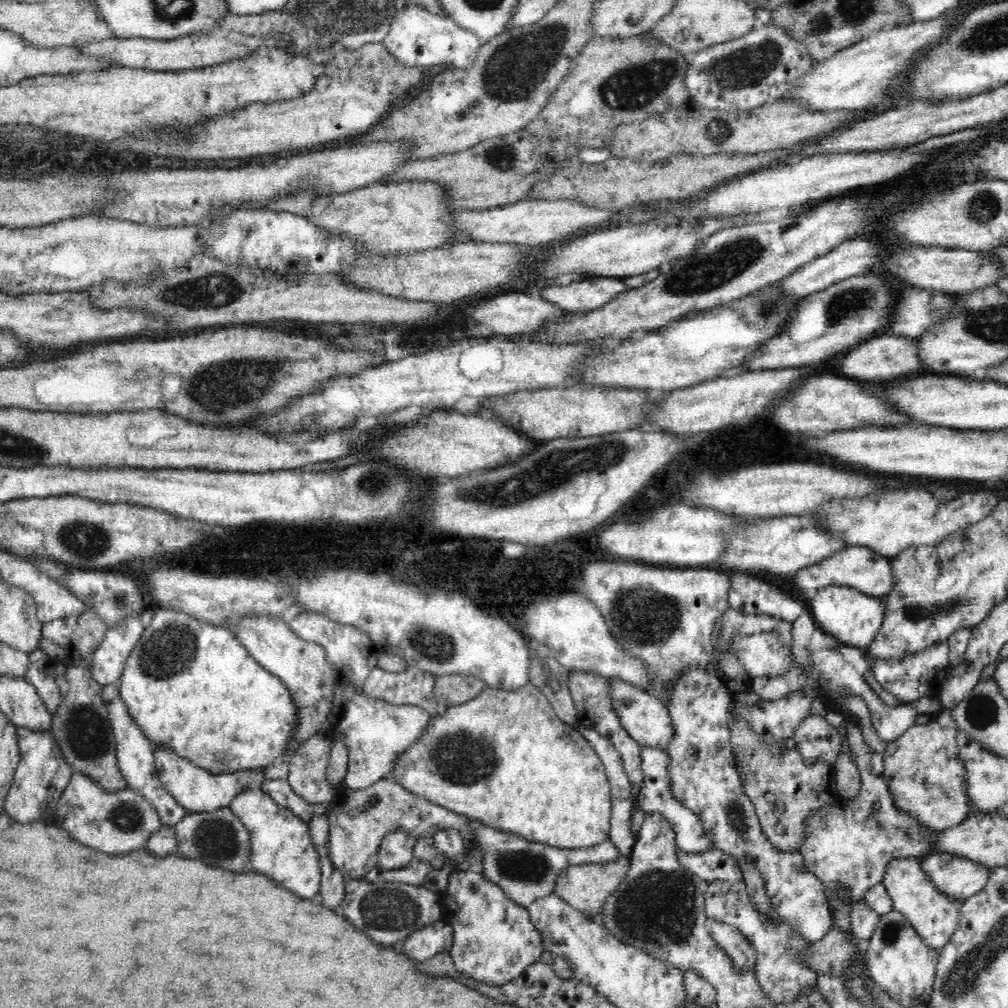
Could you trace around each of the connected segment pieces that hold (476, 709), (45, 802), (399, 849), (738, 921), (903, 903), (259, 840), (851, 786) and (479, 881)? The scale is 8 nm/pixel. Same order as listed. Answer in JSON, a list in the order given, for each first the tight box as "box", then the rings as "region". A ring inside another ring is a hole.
[{"box":[385,682,611,848],"region":[[[529,682],[518,690],[504,690],[487,686],[476,698],[447,707],[443,715],[434,716],[422,734],[410,746],[406,746],[406,750],[402,750],[398,754],[398,758],[394,758],[393,770],[390,770],[390,772],[385,778],[394,779],[394,783],[398,783],[398,786],[404,787],[407,792],[416,797],[424,798],[432,805],[474,818],[488,827],[493,826],[501,831],[522,835],[524,839],[528,839],[530,842],[566,848],[582,848],[596,846],[596,844],[608,840],[611,827],[611,787],[600,757],[596,754],[592,745],[582,735],[578,734],[577,727],[566,724],[556,714],[554,707],[541,692],[541,689]]]},{"box":[4,727,74,822],"region":[[[18,727],[17,733],[20,761],[15,770],[11,788],[5,798],[4,810],[12,818],[22,818],[22,822],[26,822],[26,818],[50,820],[54,810],[58,807],[62,793],[69,786],[74,772],[62,755],[51,729],[34,730],[29,727]]]},{"box":[377,829,417,870],"region":[[[394,829],[382,840],[377,852],[377,864],[385,869],[398,870],[408,866],[413,855],[417,838],[404,829]]]},{"box":[705,880,818,1006],"region":[[[718,880],[710,883],[705,894],[705,914],[707,919],[733,926],[749,942],[757,954],[756,966],[753,968],[757,984],[765,998],[775,1006],[786,1002],[792,1004],[800,998],[802,990],[817,986],[818,974],[801,963],[801,952],[809,947],[810,942],[791,930],[786,922],[772,922],[766,918],[766,914],[758,912],[751,904],[744,881],[733,883]]]},{"box":[882,857,962,951],"region":[[[894,857],[885,868],[882,883],[893,902],[893,910],[904,914],[906,921],[914,927],[930,949],[939,951],[957,929],[962,902],[946,897],[935,888],[923,872],[919,858]]]},{"box":[229,789,321,898],"region":[[[261,789],[238,793],[229,807],[250,831],[250,862],[254,870],[262,872],[277,885],[300,898],[312,898],[319,893],[321,854],[314,845],[307,823],[290,809],[279,806]]]},{"box":[832,749,861,800],"region":[[[846,749],[838,754],[832,769],[839,798],[843,800],[856,797],[861,790],[861,775]]]},{"box":[441,868,545,986],"region":[[[473,868],[451,872],[447,888],[441,894],[441,902],[444,920],[454,929],[451,957],[456,970],[460,970],[462,974],[490,986],[502,986],[518,978],[528,966],[541,960],[541,954],[545,950],[542,933],[531,921],[530,911],[510,900],[502,888],[489,881],[482,872],[476,873]]]}]

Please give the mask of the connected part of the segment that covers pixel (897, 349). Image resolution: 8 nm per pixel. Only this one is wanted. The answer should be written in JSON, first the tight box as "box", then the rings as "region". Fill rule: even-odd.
{"box":[836,335,924,380],"region":[[[895,335],[875,336],[875,338],[866,339],[862,344],[852,350],[848,349],[846,354],[842,354],[836,360],[836,366],[842,374],[846,376],[856,376],[856,378],[874,378],[874,380],[886,380],[886,378],[902,378],[902,374],[914,374],[916,370],[922,372],[924,363],[917,356],[917,345],[915,340],[910,340],[906,337],[898,337]]]}

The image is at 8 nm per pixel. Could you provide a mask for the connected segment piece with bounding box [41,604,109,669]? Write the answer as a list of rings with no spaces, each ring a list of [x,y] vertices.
[[[84,604],[80,614],[42,623],[41,636],[59,644],[73,664],[86,669],[108,630],[108,623],[93,610],[93,606]]]

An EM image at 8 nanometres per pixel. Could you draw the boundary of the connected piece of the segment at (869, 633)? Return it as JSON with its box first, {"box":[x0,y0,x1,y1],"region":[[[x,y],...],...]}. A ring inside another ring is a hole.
{"box":[810,585,883,652],"region":[[[830,585],[822,588],[817,596],[810,600],[810,610],[816,626],[838,640],[841,645],[860,648],[863,652],[876,638],[883,623],[882,600],[859,593],[858,590],[846,586]]]}

